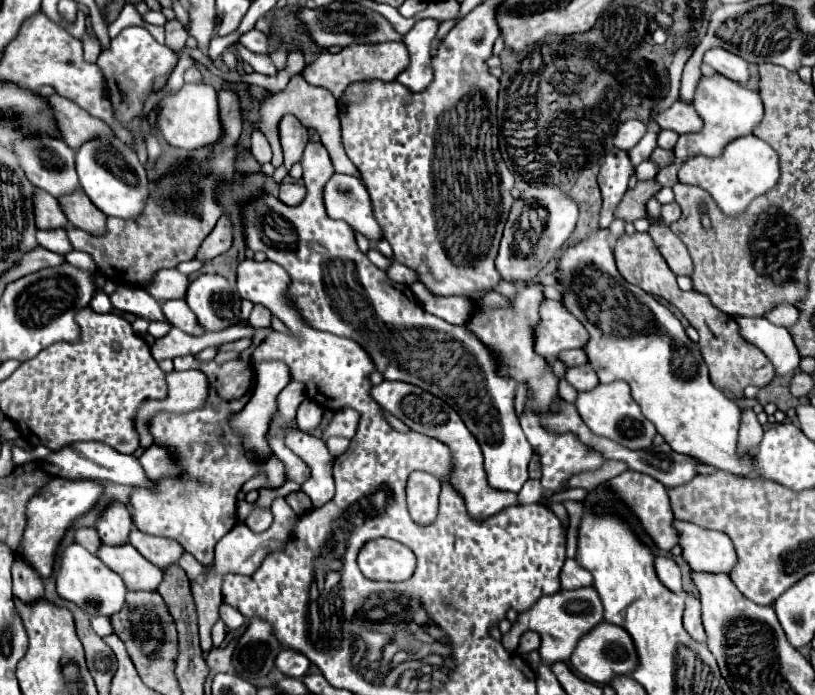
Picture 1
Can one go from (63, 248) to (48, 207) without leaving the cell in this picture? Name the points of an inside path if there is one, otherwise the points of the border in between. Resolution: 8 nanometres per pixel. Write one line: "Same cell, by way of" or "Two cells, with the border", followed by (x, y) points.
Two cells, with the border (38, 229), (52, 230), (53, 228), (60, 228), (61, 226), (67, 227)

